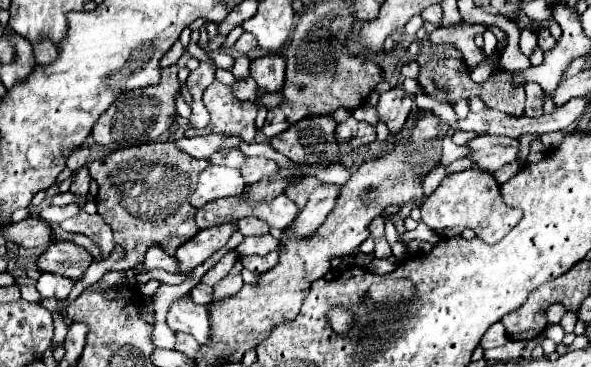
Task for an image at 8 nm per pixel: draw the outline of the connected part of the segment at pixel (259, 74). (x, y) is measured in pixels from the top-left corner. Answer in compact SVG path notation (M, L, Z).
M267 54L263 58L251 60L251 78L259 88L267 90L267 94L281 92L285 84L285 60L279 54Z

